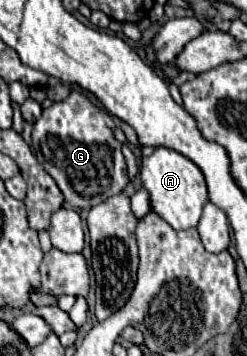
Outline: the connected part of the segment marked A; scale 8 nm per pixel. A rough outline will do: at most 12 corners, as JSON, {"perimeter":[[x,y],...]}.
{"perimeter":[[169,147],[143,157],[151,209],[173,229],[199,223],[201,169]]}

